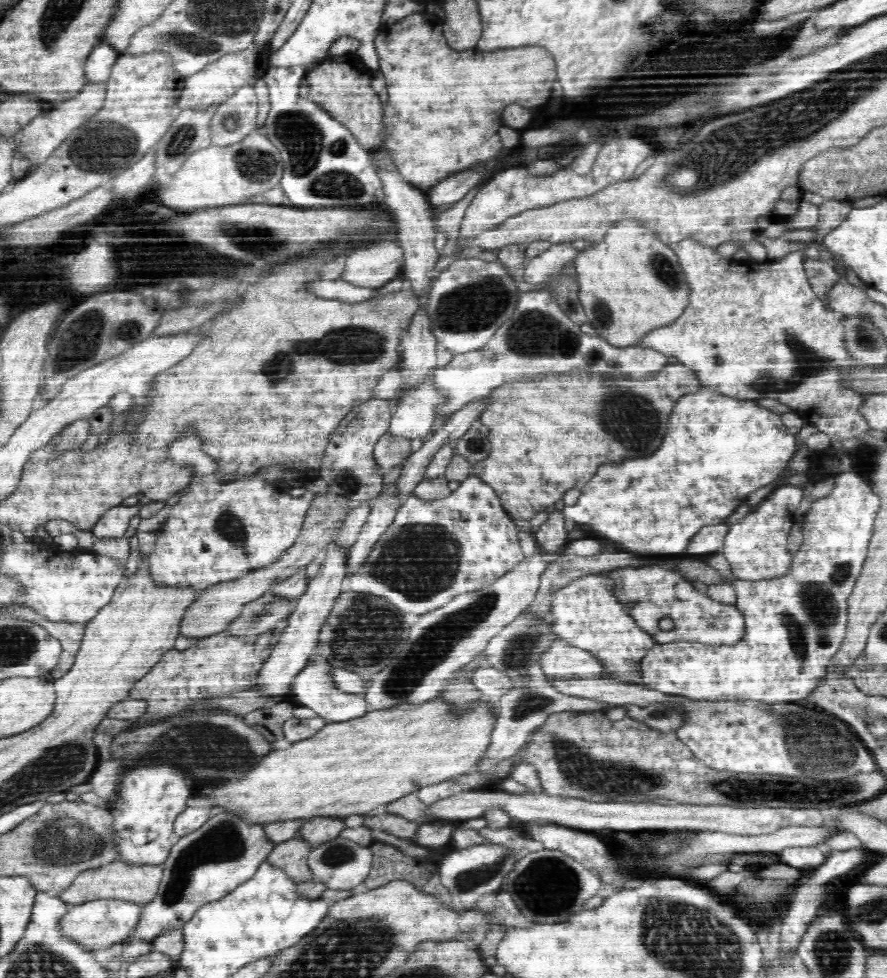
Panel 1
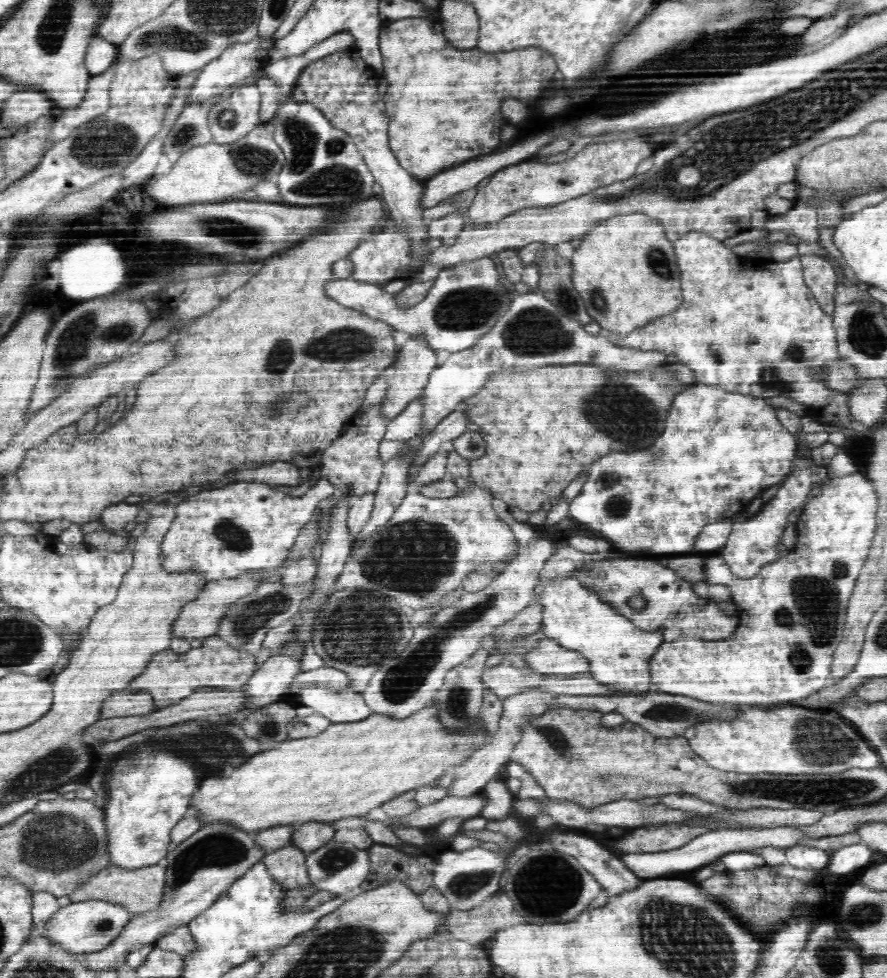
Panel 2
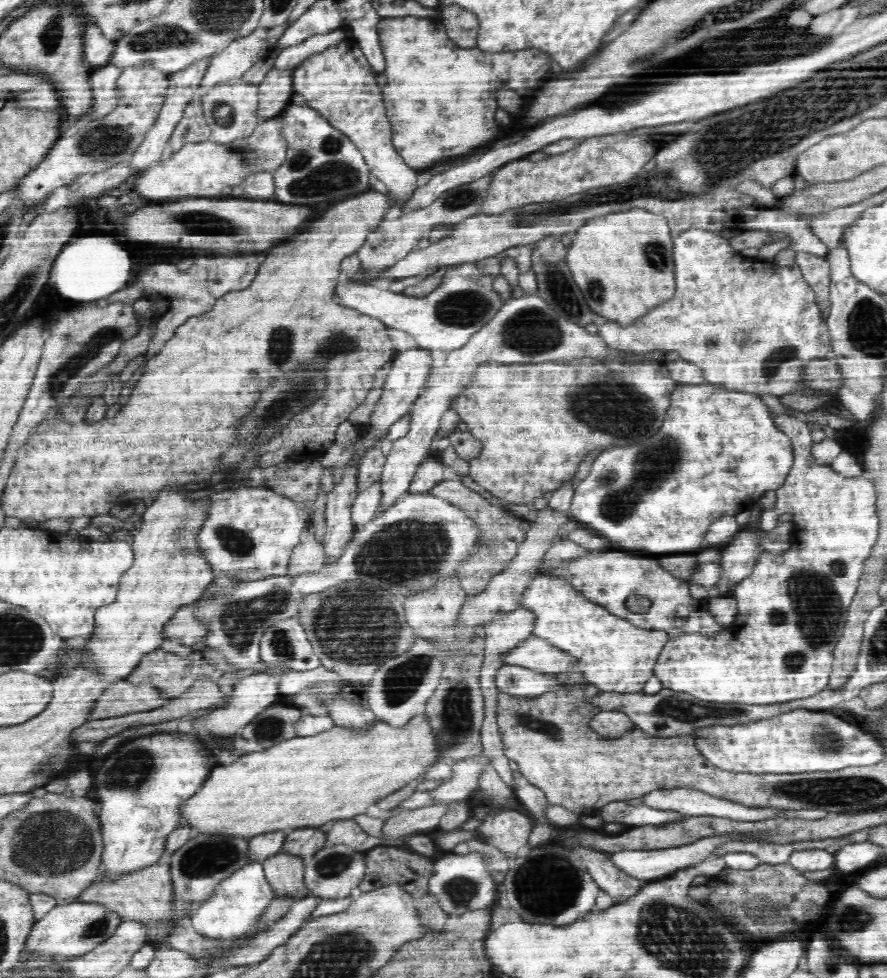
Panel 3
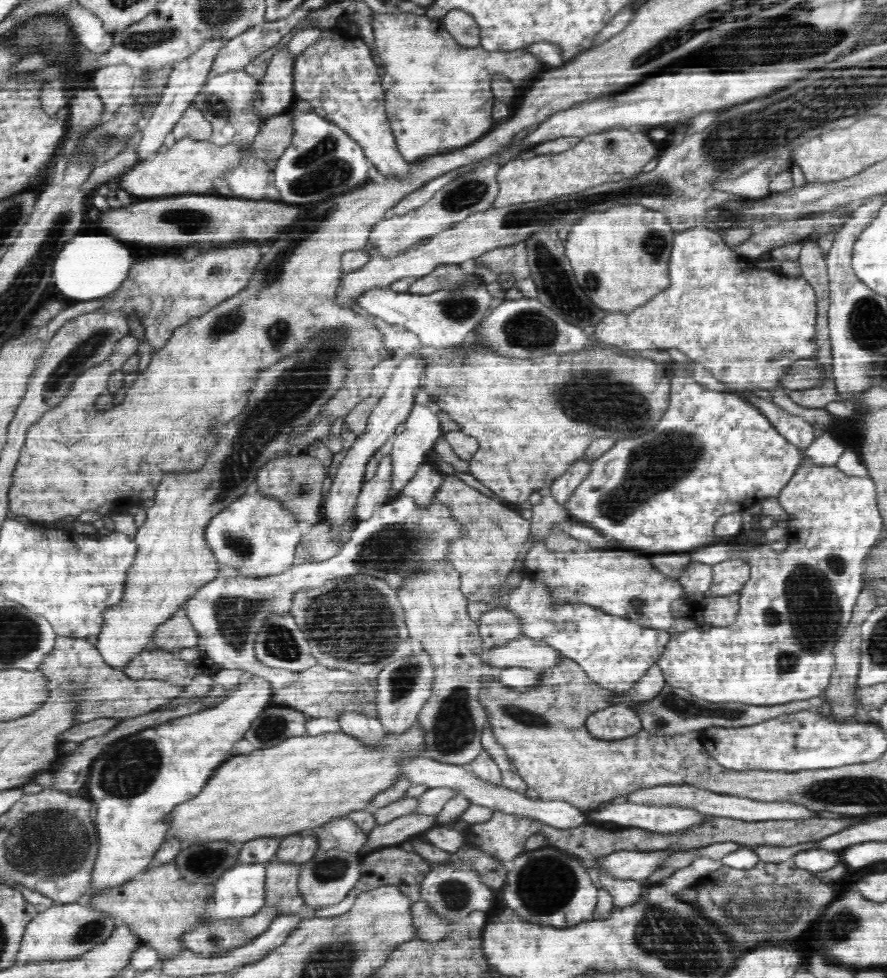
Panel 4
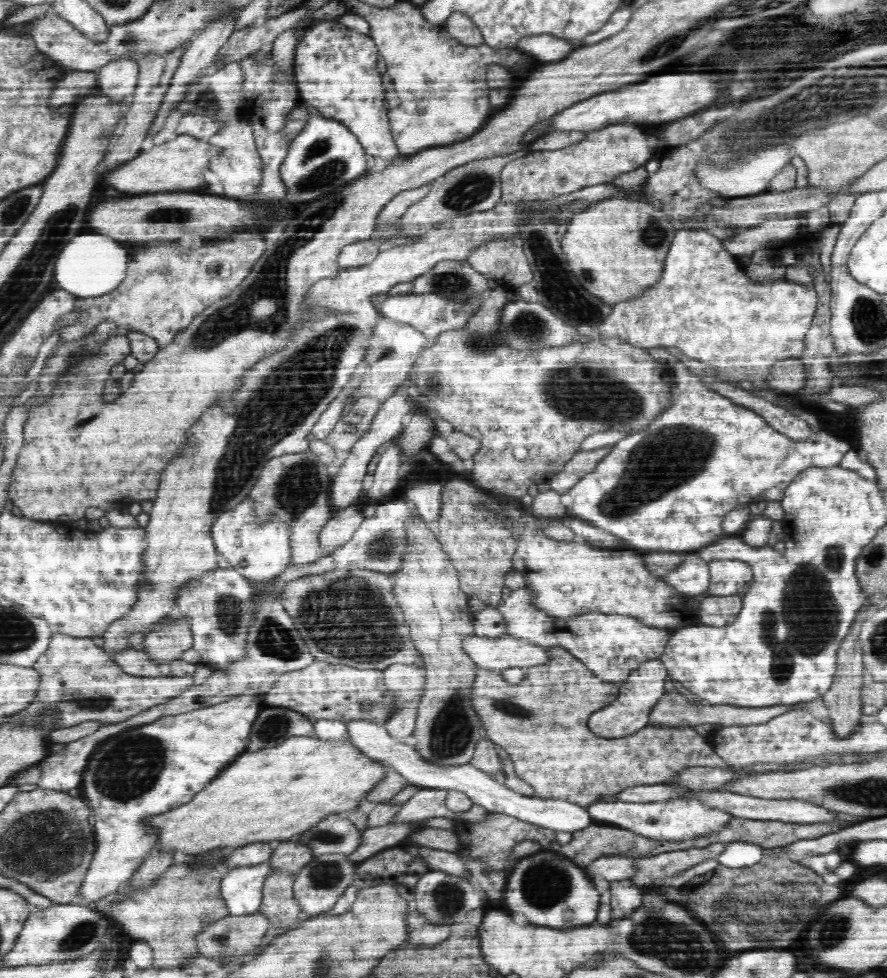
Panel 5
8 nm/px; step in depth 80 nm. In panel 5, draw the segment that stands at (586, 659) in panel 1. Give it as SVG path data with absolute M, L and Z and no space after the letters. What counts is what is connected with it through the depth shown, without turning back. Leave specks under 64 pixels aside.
M510 634L486 638L466 636L459 644L471 662L490 671L501 672L514 667L526 669L547 660L546 649Z

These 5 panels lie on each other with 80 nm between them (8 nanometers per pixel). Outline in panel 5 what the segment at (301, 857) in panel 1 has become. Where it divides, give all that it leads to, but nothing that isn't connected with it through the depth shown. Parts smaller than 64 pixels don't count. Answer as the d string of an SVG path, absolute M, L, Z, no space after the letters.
M274 869L266 877L259 912L268 922L267 938L276 930L288 930L302 917L294 900L294 876L290 871Z

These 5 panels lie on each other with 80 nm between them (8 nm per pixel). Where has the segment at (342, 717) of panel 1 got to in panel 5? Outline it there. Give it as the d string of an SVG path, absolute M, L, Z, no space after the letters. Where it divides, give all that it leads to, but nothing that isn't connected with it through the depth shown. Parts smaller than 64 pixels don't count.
M358 720L356 723L345 724L348 729L350 743L371 760L382 761L398 772L409 786L420 786L423 789L444 789L462 792L470 798L473 804L484 807L489 812L502 812L508 816L515 816L520 820L564 832L576 832L592 825L594 822L586 807L572 804L570 800L543 799L538 795L528 796L518 794L507 788L502 782L494 780L488 774L474 768L470 763L457 767L438 767L423 762L419 752L404 743L397 742L382 724L370 723L368 720Z

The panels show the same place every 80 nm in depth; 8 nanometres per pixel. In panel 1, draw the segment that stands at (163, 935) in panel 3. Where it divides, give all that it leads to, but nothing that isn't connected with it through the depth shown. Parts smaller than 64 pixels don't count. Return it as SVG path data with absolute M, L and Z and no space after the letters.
M116 858L114 862L103 864L101 867L90 871L81 872L73 880L72 886L57 897L70 905L84 904L86 901L98 899L116 899L130 903L138 903L144 906L152 902L157 896L157 892L163 877L163 867L161 865L130 866L128 863L119 862Z

